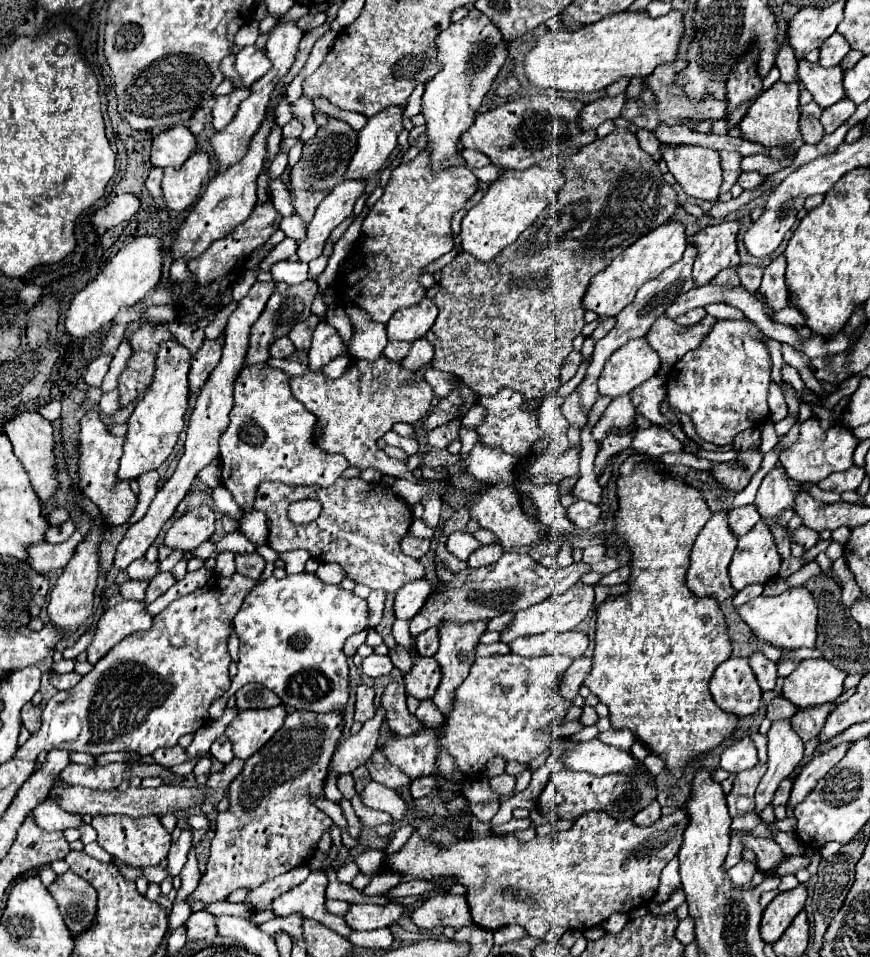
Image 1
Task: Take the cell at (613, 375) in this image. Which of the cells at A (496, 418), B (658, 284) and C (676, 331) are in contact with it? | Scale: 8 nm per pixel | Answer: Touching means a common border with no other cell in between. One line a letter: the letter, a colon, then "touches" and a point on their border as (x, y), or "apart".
A: apart
B: touches (607, 360)
C: touches (653, 350)

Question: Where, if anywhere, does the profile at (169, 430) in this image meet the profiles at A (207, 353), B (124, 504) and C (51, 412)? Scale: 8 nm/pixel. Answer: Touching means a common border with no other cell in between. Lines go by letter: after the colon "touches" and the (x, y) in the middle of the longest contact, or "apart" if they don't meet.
A: touches (187, 375)
B: touches (119, 462)
C: apart

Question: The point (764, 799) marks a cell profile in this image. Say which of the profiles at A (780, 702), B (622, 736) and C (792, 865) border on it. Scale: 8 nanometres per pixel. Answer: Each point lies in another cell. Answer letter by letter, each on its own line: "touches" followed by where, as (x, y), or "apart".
A: touches (781, 719)
B: apart
C: apart

